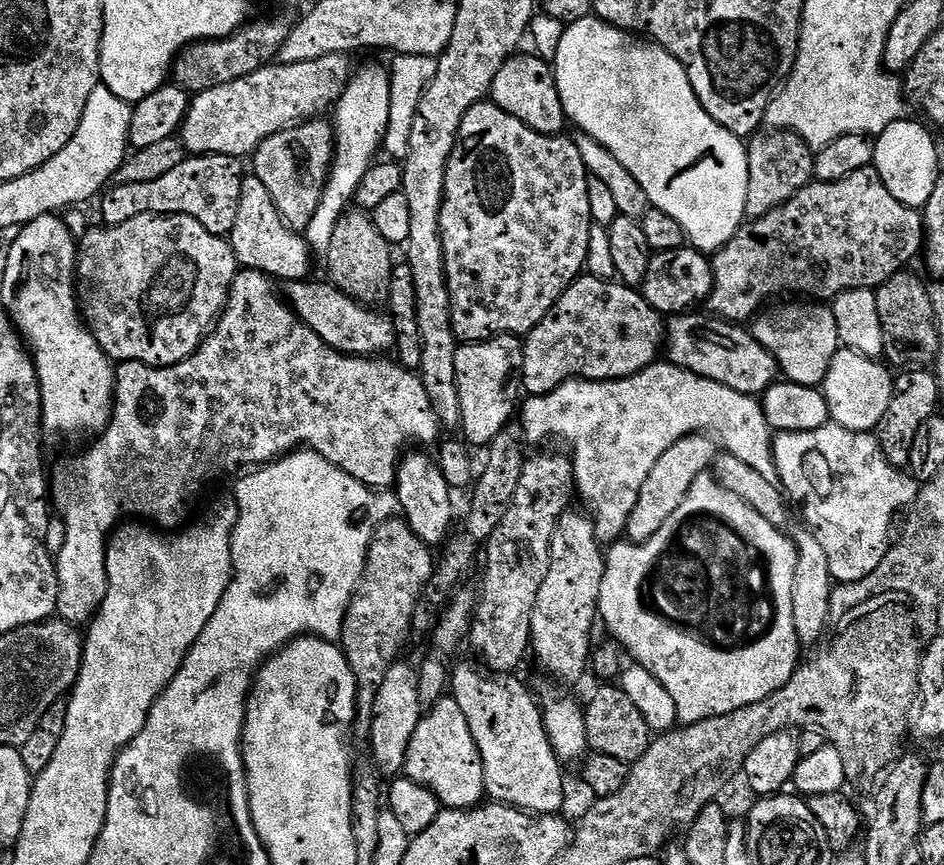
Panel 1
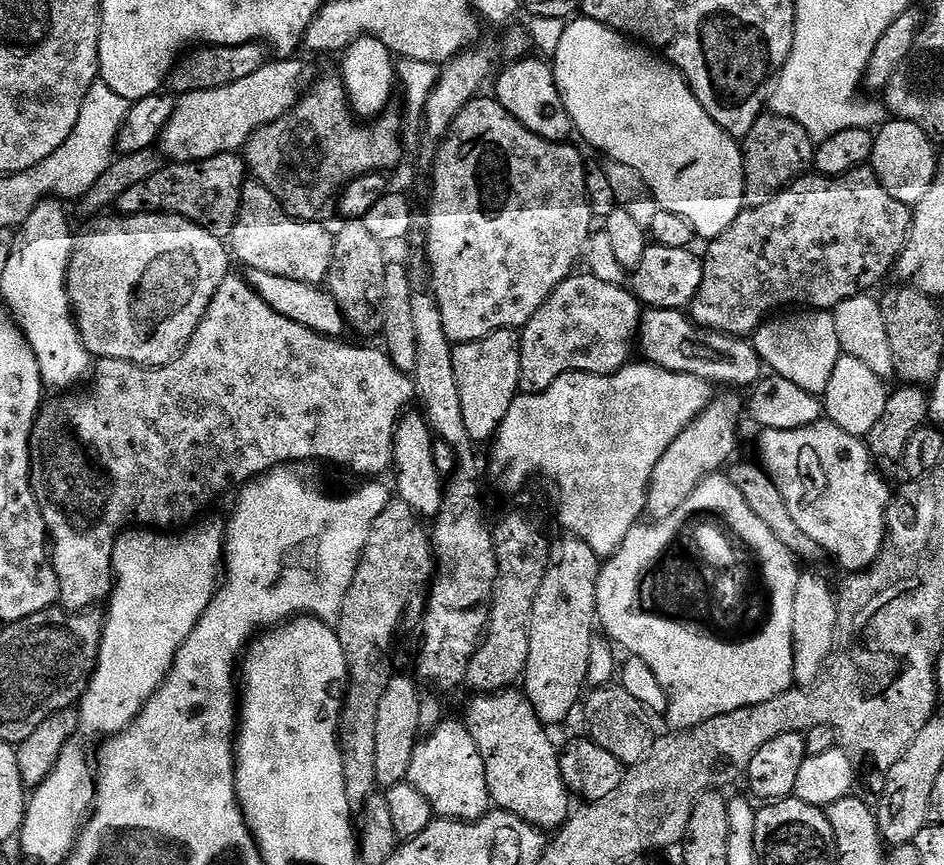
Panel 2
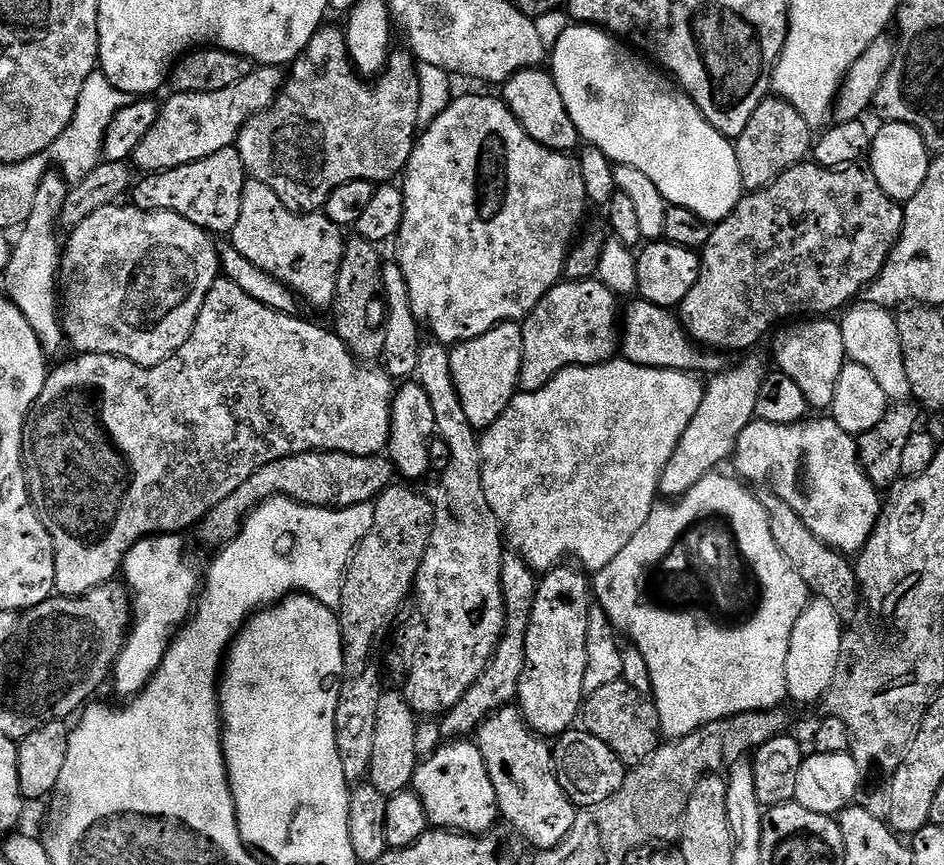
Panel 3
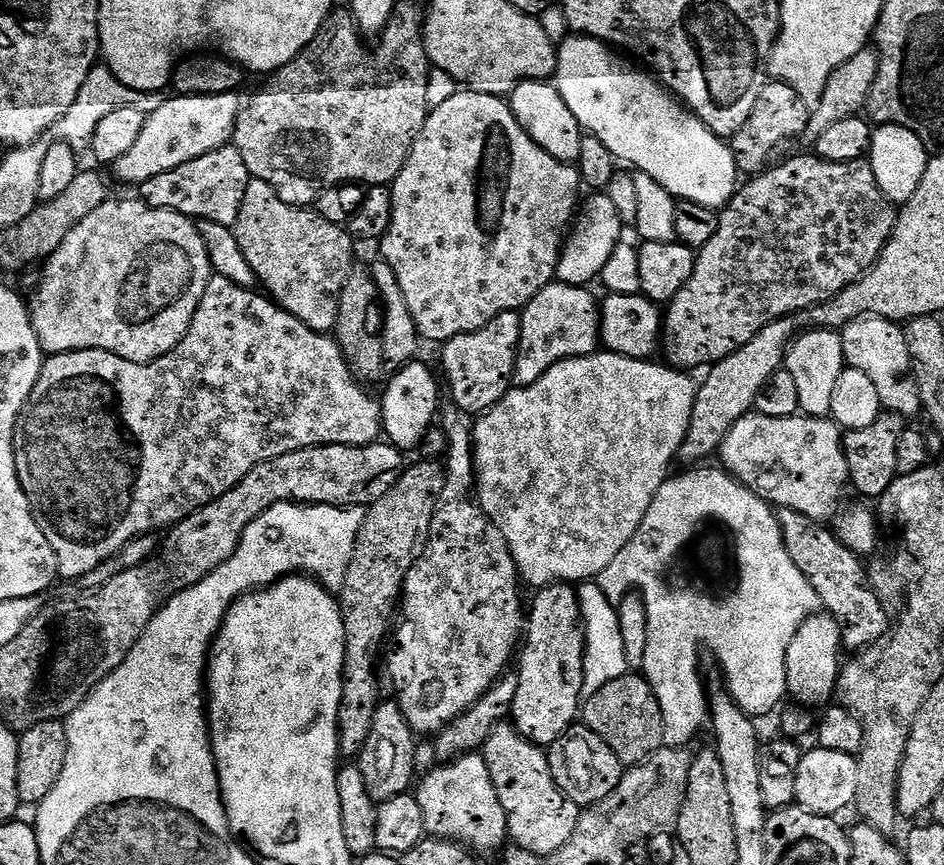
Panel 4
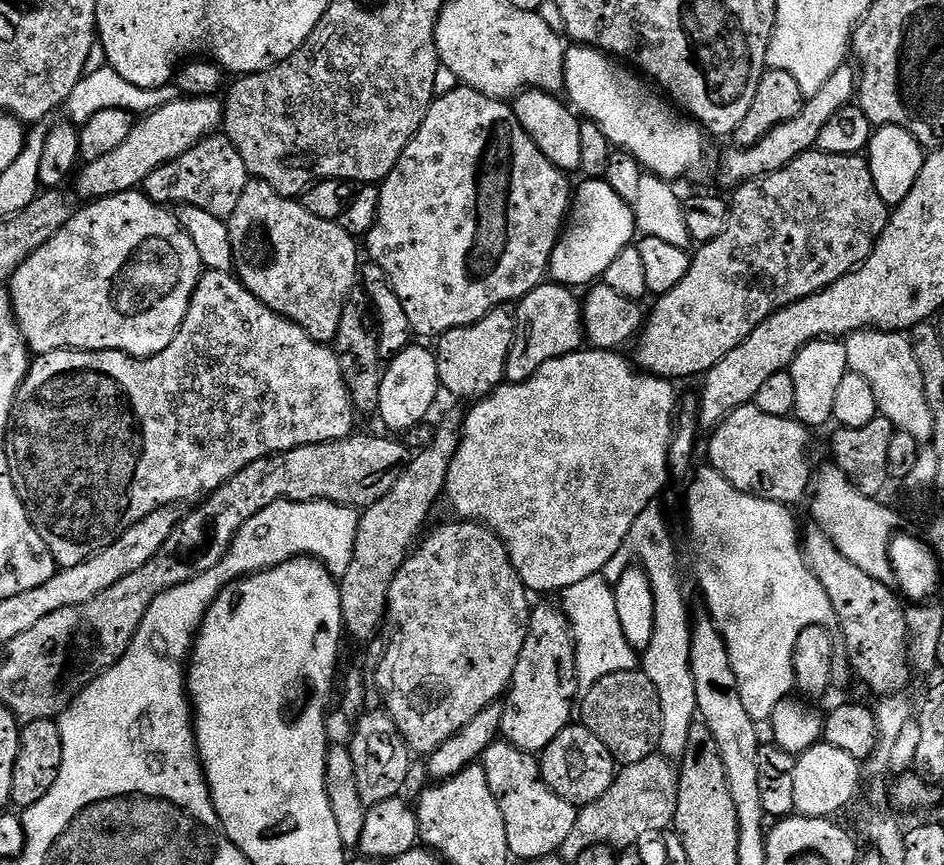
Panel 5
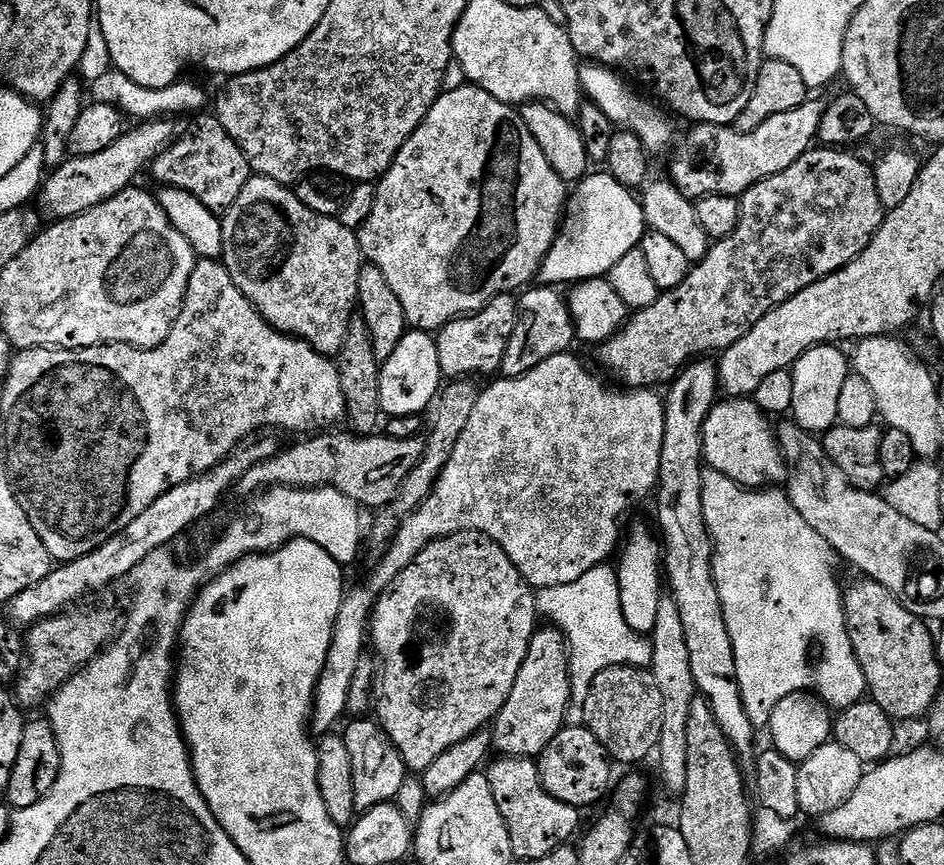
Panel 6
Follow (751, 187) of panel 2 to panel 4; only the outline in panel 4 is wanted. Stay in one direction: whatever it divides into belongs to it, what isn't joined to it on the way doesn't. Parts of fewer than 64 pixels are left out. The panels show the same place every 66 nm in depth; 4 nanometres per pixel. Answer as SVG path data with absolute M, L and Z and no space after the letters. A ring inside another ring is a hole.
M769 79L758 90L758 99L754 102L754 110L750 110L750 118L742 122L742 130L730 137L730 147L736 167L741 173L759 174L773 163L772 155L783 146L787 140L795 136L803 137L808 129L810 105L802 102L798 90L794 86L784 84L780 80Z

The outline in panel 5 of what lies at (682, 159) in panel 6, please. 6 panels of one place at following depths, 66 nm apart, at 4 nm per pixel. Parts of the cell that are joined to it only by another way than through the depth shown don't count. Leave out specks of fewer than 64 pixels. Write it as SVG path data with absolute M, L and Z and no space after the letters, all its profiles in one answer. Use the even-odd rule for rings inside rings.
M844 63L826 78L826 86L818 90L818 94L807 97L804 109L798 114L798 118L790 118L790 122L782 122L782 126L774 126L766 138L762 138L754 146L739 149L735 146L729 147L729 152L720 160L720 180L728 187L735 189L746 180L753 180L759 176L770 174L774 170L782 170L794 158L798 158L804 152L811 152L818 142L818 134L826 127L826 122L838 114L848 104L853 103L858 96L858 72L851 63ZM852 67L852 68L851 68Z

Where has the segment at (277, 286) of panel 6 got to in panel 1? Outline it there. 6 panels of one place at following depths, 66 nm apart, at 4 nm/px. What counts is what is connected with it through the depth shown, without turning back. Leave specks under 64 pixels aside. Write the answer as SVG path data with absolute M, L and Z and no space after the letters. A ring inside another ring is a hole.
M255 174L245 175L242 182L242 198L238 202L238 218L234 221L230 243L232 252L236 255L237 265L241 269L253 268L255 272L265 273L280 282L303 280L311 273L308 271L312 268L313 251L301 233L292 231L285 224L280 216L280 211L274 206L274 198L270 198L270 190L266 190L266 186L262 186L262 182Z

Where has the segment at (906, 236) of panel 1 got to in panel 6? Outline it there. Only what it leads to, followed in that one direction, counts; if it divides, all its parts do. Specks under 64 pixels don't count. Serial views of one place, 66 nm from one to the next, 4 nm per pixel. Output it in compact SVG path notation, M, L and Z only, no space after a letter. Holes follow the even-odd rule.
M836 146L813 147L806 154L802 154L802 158L798 158L798 162L794 162L794 166L782 170L782 174L774 174L774 178L766 178L762 182L750 186L750 190L746 190L743 196L739 197L740 217L734 234L715 241L709 247L707 254L702 259L695 261L693 268L688 271L686 282L682 282L682 286L669 292L660 292L650 307L633 311L626 323L620 327L619 332L595 349L601 366L610 375L617 376L621 380L619 383L628 390L656 390L661 387L659 384L671 385L672 381L679 376L682 369L688 367L691 361L697 358L711 357L713 355L711 352L722 354L730 346L734 346L734 342L738 342L738 338L747 334L755 324L762 322L762 318L766 318L766 314L770 314L770 310L782 306L782 302L794 298L794 294L806 290L806 286L814 286L814 282L818 282L822 278L842 270L842 266L854 262L854 258L858 258L858 254L862 254L862 250L866 250L866 246L870 246L874 234L878 234L886 215L886 209L878 194L878 182L873 165L859 160L856 156L851 156L848 152L851 151L841 150Z

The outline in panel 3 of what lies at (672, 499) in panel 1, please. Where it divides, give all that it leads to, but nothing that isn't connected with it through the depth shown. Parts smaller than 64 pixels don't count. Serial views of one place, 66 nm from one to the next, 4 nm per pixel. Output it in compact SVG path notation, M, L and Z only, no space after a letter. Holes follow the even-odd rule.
M748 354L743 357L744 360L741 364L736 365L734 368L732 366L725 367L724 371L715 373L711 377L712 381L707 381L704 384L704 393L702 394L702 406L698 406L698 414L694 414L694 418L690 418L690 426L686 426L686 434L682 434L682 438L678 442L678 446L674 450L674 454L670 454L670 462L664 468L664 473L662 474L662 478L660 479L660 490L659 495L664 498L679 498L687 494L687 492L693 488L695 484L698 482L702 482L702 478L706 478L707 476L713 475L717 471L716 468L720 463L723 462L724 459L731 457L733 452L736 449L736 442L738 440L738 434L742 434L742 430L746 430L746 426L751 420L757 419L756 407L758 406L758 390L762 386L762 382L764 381L766 375L766 367L764 368L764 364L759 360L758 357L752 356L756 354Z

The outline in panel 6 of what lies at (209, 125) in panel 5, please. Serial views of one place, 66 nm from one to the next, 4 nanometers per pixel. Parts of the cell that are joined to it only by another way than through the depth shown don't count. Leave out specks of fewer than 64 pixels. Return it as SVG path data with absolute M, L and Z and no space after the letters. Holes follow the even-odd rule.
M168 118L137 123L133 132L132 129L125 131L114 146L106 146L106 150L101 150L99 154L72 156L65 160L43 181L38 193L41 206L52 215L53 221L69 220L71 216L88 212L114 198L114 194L133 187L137 183L136 175L143 168L145 171L158 154L162 154L177 139L178 128L171 123L173 121Z

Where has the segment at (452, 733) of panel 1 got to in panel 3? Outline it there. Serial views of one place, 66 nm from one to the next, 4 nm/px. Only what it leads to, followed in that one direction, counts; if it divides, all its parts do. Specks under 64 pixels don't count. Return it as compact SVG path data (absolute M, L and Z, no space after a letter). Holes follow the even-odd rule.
M471 739L445 742L433 756L423 757L416 765L410 788L422 802L432 828L479 834L497 827L500 807L494 794L494 782L490 782L480 748Z

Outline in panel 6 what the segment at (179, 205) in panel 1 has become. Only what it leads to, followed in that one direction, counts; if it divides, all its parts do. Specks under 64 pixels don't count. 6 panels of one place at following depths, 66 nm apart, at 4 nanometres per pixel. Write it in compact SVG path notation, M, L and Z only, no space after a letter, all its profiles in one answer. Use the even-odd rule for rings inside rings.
M197 115L193 119L197 120L185 132L183 129L167 150L158 154L158 158L150 165L150 173L157 180L157 185L186 190L211 212L223 214L230 206L234 206L234 198L242 194L242 186L246 186L253 170L238 142L226 134L222 122L215 115L206 115Z

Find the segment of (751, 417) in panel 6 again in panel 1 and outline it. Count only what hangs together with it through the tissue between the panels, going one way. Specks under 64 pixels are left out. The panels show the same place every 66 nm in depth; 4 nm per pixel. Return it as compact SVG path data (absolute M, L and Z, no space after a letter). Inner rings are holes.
M831 422L818 430L781 432L773 439L772 449L780 475L779 485L791 499L793 496L800 500L804 507L805 522L813 528L809 529L814 533L822 550L826 550L826 562L830 562L833 581L836 584L849 584L874 574L874 570L878 570L882 558L886 558L894 543L892 523L895 522L896 515L898 520L901 513L911 509L916 503L917 481L907 471L895 468L888 461L872 432L846 430Z

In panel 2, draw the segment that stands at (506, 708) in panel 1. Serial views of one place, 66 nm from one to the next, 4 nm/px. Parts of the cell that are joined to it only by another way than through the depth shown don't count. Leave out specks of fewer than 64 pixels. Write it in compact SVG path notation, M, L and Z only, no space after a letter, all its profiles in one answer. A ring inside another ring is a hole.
M505 690L491 694L476 694L468 704L466 723L486 766L486 786L492 795L492 803L499 811L509 812L541 830L559 829L569 818L570 793L562 778L558 744L548 737L549 729L540 721L534 706L520 690Z

